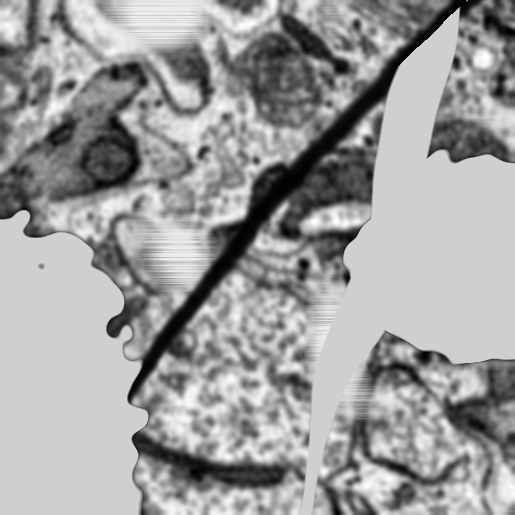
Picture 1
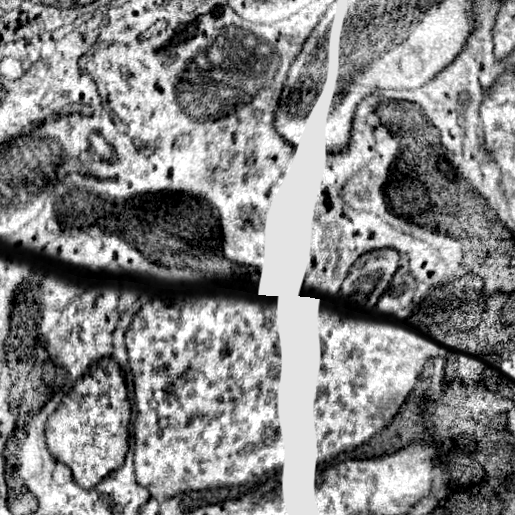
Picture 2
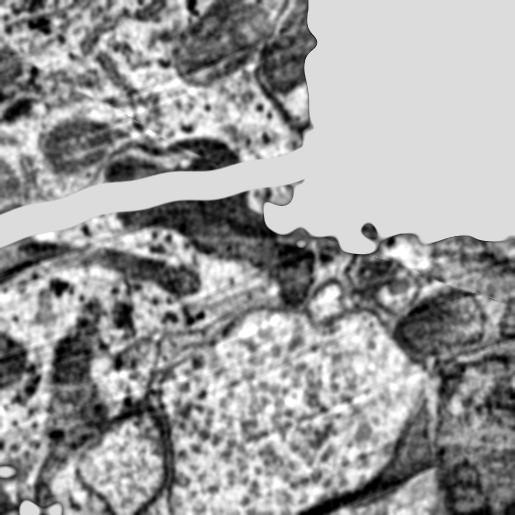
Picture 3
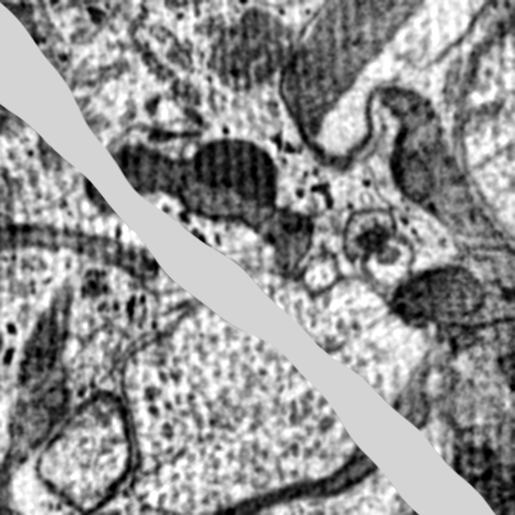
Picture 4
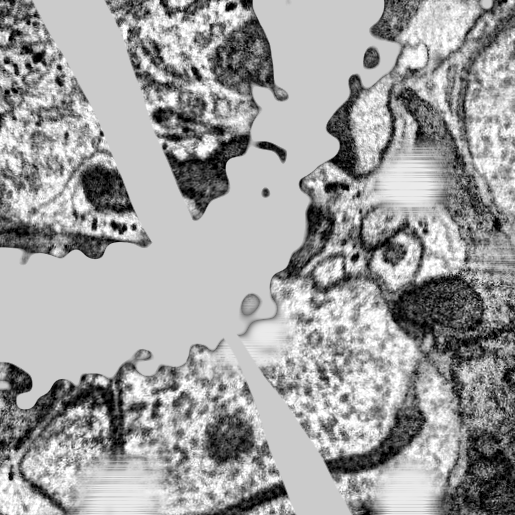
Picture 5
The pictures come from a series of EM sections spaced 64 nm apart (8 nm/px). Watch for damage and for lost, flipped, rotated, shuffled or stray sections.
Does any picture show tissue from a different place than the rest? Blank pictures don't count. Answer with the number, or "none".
none

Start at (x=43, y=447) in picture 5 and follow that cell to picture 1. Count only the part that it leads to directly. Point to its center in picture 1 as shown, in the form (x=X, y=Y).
(x=416, y=433)

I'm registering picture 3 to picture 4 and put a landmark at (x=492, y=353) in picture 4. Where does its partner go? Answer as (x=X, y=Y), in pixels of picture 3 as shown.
(x=485, y=393)

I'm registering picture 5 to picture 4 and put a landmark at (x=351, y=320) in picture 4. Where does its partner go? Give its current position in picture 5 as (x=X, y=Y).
(x=352, y=325)

